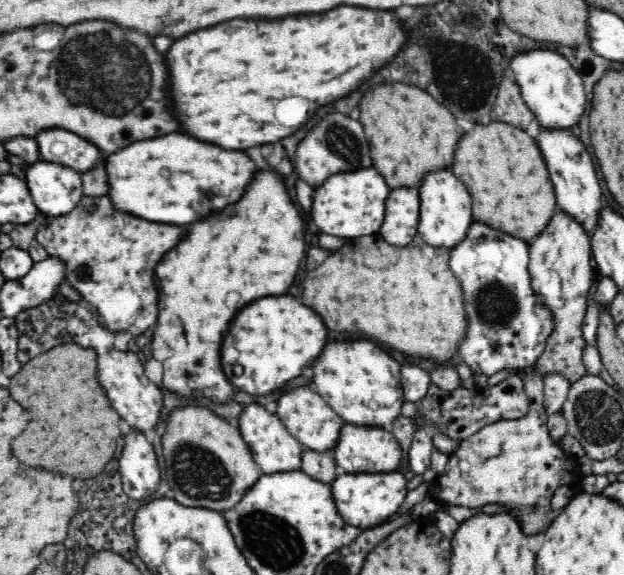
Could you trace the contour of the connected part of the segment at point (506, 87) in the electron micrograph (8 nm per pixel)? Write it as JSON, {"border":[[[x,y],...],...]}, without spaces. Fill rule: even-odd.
{"border":[[[510,70],[502,78],[490,116],[494,122],[504,122],[523,129],[528,136],[538,141],[539,124],[535,122],[534,115],[523,101],[519,86],[515,83]]]}

